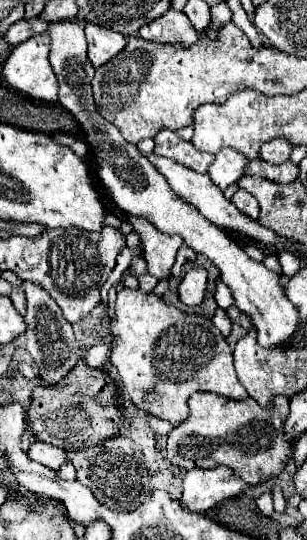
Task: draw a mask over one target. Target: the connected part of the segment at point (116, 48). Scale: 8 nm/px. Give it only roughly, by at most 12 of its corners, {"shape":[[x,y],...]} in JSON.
{"shape":[[85,25],[89,61],[101,67],[127,45],[113,29]]}

